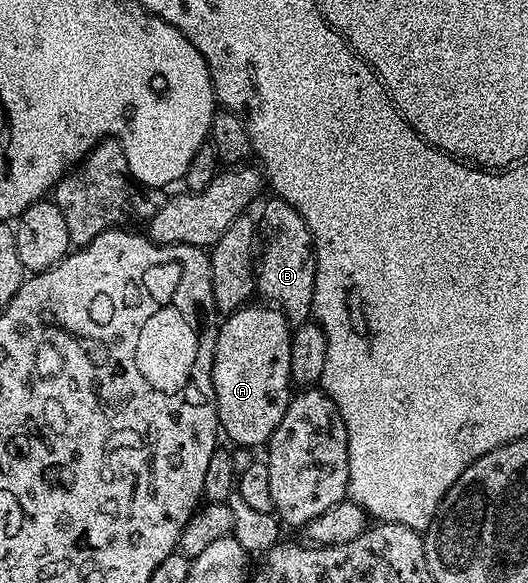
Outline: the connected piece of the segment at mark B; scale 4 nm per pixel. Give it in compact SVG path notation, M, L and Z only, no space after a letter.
M270 197L262 215L266 218L267 225L274 230L275 239L267 245L263 255L261 252L260 262L256 267L257 294L259 296L262 294L266 298L263 300L269 301L275 308L280 309L287 320L301 320L305 316L302 314L305 311L307 314L311 310L310 295L314 291L314 238L306 222L300 217L300 213L296 213L296 209L292 209L292 205L288 205L283 199Z

